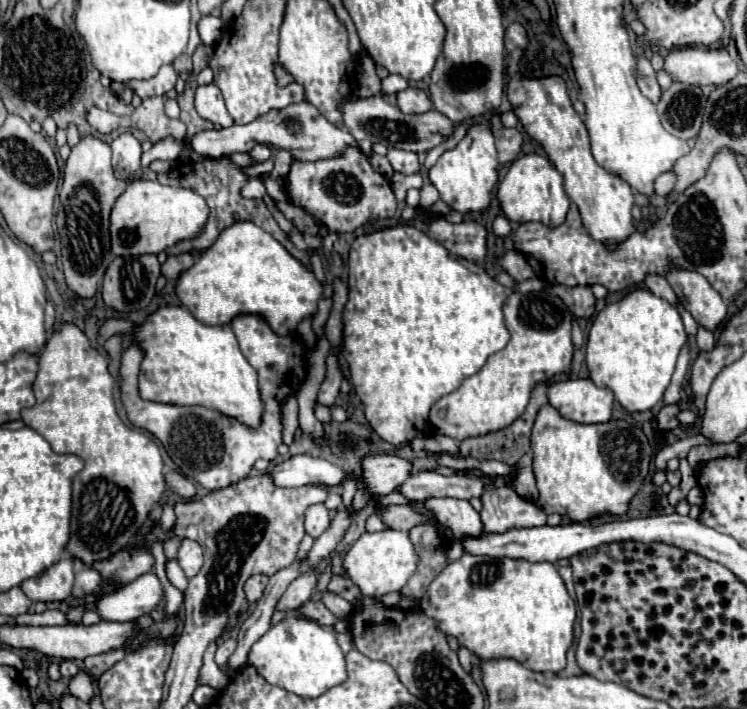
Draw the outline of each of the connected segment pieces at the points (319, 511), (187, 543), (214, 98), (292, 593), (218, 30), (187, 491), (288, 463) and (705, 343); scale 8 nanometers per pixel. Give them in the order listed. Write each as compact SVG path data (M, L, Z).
M312 504L306 510L306 532L312 538L320 536L320 532L324 532L324 528L328 528L328 524L330 524L330 514L324 504Z
M184 538L182 544L180 544L180 548L178 548L176 560L178 560L180 568L184 570L184 574L186 574L188 578L194 578L194 576L200 572L202 564L204 564L202 546L200 546L198 542L194 542L194 540Z
M204 84L204 86L196 88L194 106L196 106L196 112L204 120L210 120L222 128L228 128L234 124L234 120L228 116L222 94L214 84Z
M308 572L300 578L296 578L288 590L282 594L282 598L278 600L276 604L276 610L280 612L288 612L288 610L296 610L300 608L304 602L310 600L310 594L316 590L316 584L318 584L318 578L314 572Z
M202 16L198 20L198 34L204 42L204 46L212 48L220 42L220 36L222 36L222 28L224 28L224 22L216 16Z
M168 472L168 474L164 474L164 480L166 480L166 484L168 484L168 488L170 490L174 490L174 492L178 492L184 500L190 500L192 496L196 496L196 488L194 488L194 484L186 478L186 476L182 476L180 472Z
M292 456L270 470L274 486L282 488L296 488L306 484L334 488L346 480L346 474L348 472L340 466L314 456Z
M698 326L698 334L696 334L696 342L698 342L698 348L700 350L712 350L714 348L714 332Z

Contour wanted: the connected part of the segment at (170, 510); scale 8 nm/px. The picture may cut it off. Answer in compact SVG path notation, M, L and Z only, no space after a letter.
M169 504L163 506L163 513L159 521L159 528L161 532L168 532L174 528L176 524L176 515L174 512L174 507Z

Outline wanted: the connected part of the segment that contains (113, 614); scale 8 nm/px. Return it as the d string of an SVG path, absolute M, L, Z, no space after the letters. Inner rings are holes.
M154 572L136 578L132 584L106 592L96 604L98 614L104 620L136 620L150 614L156 606L164 602L164 588Z

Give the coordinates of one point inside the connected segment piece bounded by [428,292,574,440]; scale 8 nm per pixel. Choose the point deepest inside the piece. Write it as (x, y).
(540, 346)

